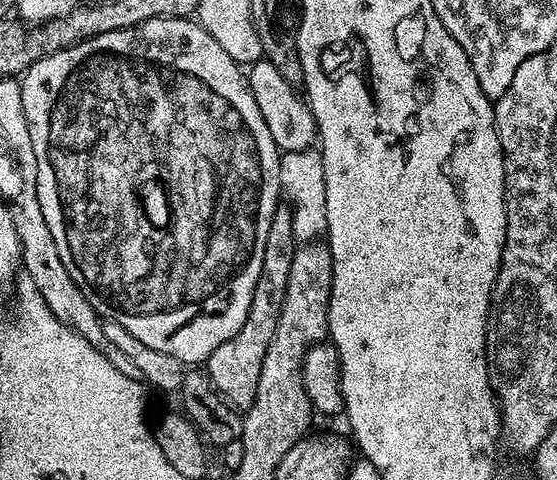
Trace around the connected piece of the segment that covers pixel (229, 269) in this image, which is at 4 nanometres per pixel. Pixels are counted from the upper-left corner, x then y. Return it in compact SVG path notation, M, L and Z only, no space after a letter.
M190 18L185 19L150 19L136 27L121 29L113 33L101 33L92 39L86 39L84 43L73 45L64 51L58 51L52 55L46 55L39 59L22 76L19 84L21 89L21 105L25 105L25 121L29 121L29 137L33 137L33 153L37 153L37 201L41 201L41 213L45 213L45 222L57 241L57 253L61 253L61 261L65 261L65 269L69 269L69 277L85 293L89 305L104 320L120 323L138 337L142 343L149 345L149 349L158 349L161 353L169 353L177 357L184 365L203 365L217 349L217 345L225 345L229 337L233 337L245 325L245 317L249 317L249 305L253 301L253 289L257 289L257 277L261 277L261 261L265 257L265 236L269 233L269 221L273 221L273 213L281 203L281 188L279 181L279 162L281 152L279 146L273 141L269 133L269 125L265 125L265 117L261 117L261 109L257 109L257 101L247 84L244 68L235 63L229 55L213 39L203 26Z

